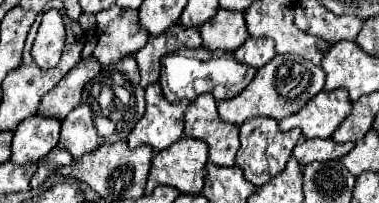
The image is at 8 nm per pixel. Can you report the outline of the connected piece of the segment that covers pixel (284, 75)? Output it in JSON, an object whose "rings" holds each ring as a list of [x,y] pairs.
{"rings":[[[277,54],[269,64],[265,64],[263,68],[257,70],[257,74],[251,80],[251,84],[247,86],[247,90],[243,90],[235,98],[217,102],[219,116],[221,116],[221,120],[237,124],[237,126],[243,124],[251,116],[269,116],[275,120],[283,120],[295,112],[299,112],[299,108],[305,106],[305,102],[309,102],[315,94],[319,94],[323,90],[323,84],[325,84],[325,72],[319,66],[315,66],[313,62],[309,62],[297,54]]]}

